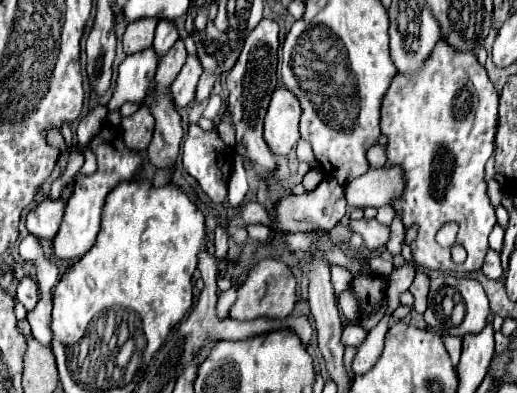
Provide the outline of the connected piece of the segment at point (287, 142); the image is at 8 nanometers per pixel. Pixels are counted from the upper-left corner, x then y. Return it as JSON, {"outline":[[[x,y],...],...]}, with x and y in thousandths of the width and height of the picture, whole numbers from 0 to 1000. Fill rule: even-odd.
{"outline":[[[553,221],[530,232],[511,303],[511,359],[538,399],[553,399],[576,364],[576,313],[584,272],[569,237]]]}

